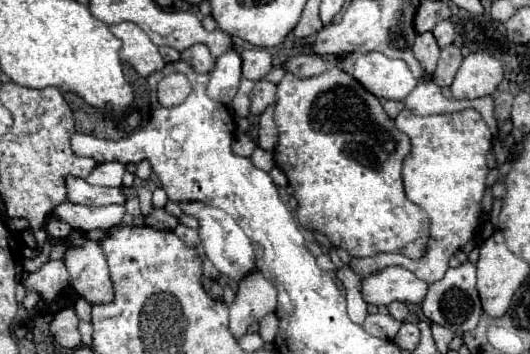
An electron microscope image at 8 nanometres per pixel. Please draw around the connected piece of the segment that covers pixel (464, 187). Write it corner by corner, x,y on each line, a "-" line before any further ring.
403,109
395,117
395,127
411,139
411,151
403,161
405,195
411,203
429,215
429,239
425,255
419,259
389,253
377,253
373,257
351,257
349,267
361,277
369,277
371,273
377,273
389,265
401,265
415,273
419,279
435,283
449,269
449,257
459,251
483,225
481,199
485,195
485,181
489,173
485,155
491,149
493,135
475,109
431,117
419,117

